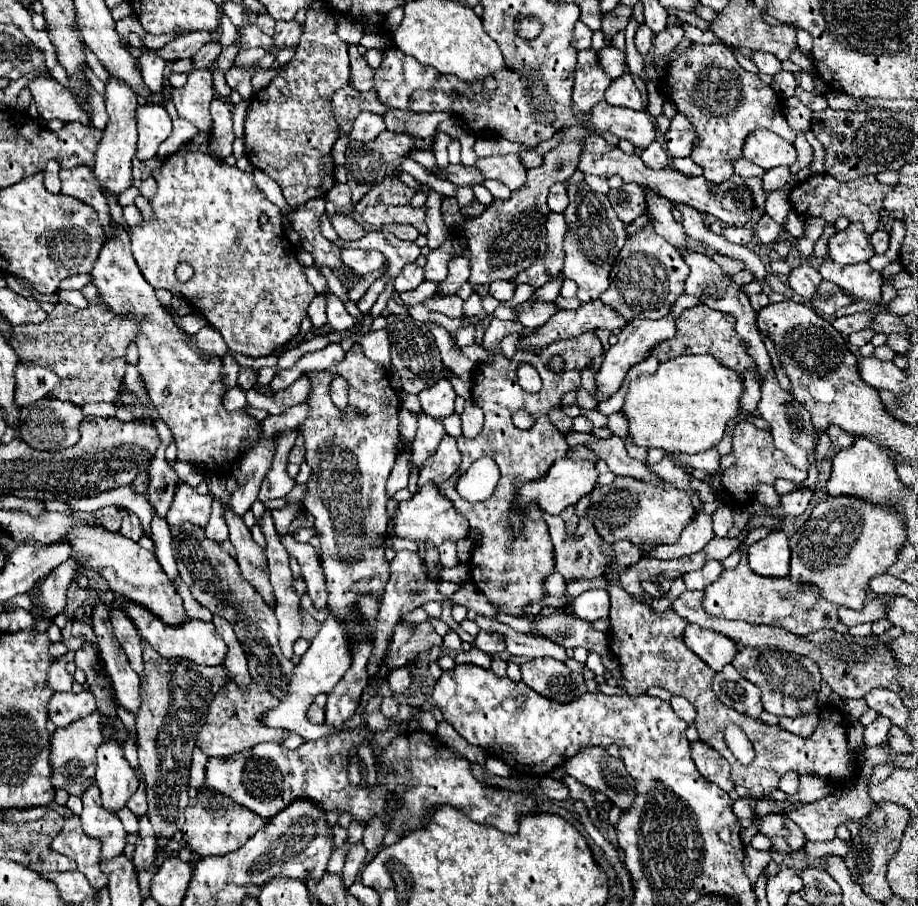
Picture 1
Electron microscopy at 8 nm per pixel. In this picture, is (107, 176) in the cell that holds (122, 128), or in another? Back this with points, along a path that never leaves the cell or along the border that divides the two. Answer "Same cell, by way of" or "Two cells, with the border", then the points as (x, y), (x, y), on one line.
Same cell, by way of (106, 151)

